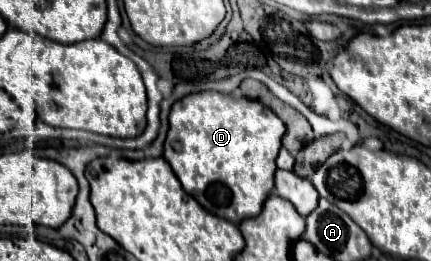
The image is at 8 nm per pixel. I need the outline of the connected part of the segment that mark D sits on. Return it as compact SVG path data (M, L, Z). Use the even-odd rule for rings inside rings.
M196 92L172 106L164 158L182 188L208 212L240 224L260 214L264 200L274 188L276 156L284 132L284 122L258 100L232 98L220 92ZM172 142L180 142L182 150L176 152Z

